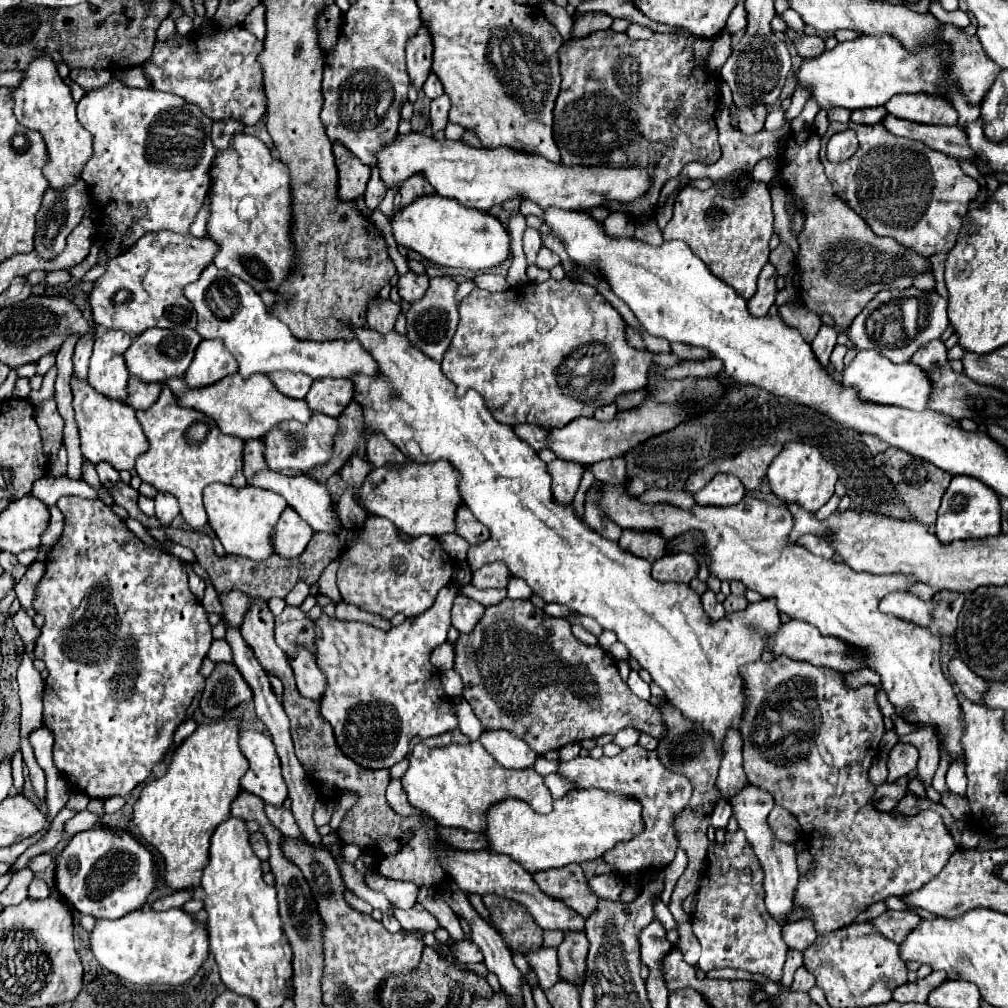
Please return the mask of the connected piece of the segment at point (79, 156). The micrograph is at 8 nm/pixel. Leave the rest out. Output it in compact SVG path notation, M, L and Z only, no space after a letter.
M47 56L33 60L25 70L23 78L13 90L13 112L17 120L35 132L41 132L45 144L47 144L47 166L43 168L43 176L47 178L49 186L59 190L77 180L77 176L83 170L83 164L91 158L93 154L93 142L91 134L79 124L75 116L75 106L77 102L71 96L71 88L61 80L57 72L57 64Z

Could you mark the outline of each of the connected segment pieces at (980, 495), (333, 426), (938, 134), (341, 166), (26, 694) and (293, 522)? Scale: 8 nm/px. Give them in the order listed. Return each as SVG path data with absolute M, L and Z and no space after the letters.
M955 476L943 496L939 516L935 522L935 536L941 544L949 544L961 538L989 538L999 536L1001 532L1001 508L999 496L979 484L979 480L971 480L971 476Z
M313 412L311 420L307 424L299 424L297 420L289 420L279 424L279 428L271 428L267 436L263 436L265 444L265 456L267 456L267 466L271 470L285 470L285 468L297 468L301 472L313 468L319 462L325 462L331 458L333 450L333 438L337 432L337 420L323 414L323 412Z
M887 114L887 120L883 120L883 126L895 136L919 140L933 150L939 150L943 154L955 156L959 160L969 160L975 164L975 160L971 160L971 150L967 148L967 136L963 136L963 128L959 126L927 126L927 124L901 120L891 114Z
M333 144L333 154L339 170L339 188L337 188L339 200L361 198L369 182L371 168L363 164L359 158L355 158L351 152L347 152L347 148L343 148L341 144Z
M23 654L19 672L17 672L17 682L19 682L19 698L21 698L21 732L20 737L24 738L31 730L41 726L41 710L43 710L43 678L35 670L33 660Z
M287 506L279 518L279 524L275 524L275 552L273 554L283 558L295 558L303 554L311 536L313 536L313 530L309 528L309 524L303 518L299 518L293 508Z

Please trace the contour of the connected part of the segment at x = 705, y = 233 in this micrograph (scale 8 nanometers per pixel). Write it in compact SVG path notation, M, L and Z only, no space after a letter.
M765 182L747 184L747 192L739 200L723 196L719 188L705 192L683 188L675 200L675 214L663 228L663 240L683 240L695 256L699 256L711 274L735 288L739 296L749 300L757 292L757 276L769 260L769 238L773 236L773 212L769 186Z

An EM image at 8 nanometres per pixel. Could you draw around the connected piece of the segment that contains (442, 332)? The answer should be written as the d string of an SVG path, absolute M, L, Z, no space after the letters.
M449 276L431 278L423 300L417 300L415 304L411 304L411 308L407 312L407 338L411 340L411 344L415 348L419 348L423 354L427 354L429 358L433 358L437 362L441 362L445 350L451 344L455 328L457 328L459 314L457 314L455 292L457 292L457 282L453 278L449 278Z

